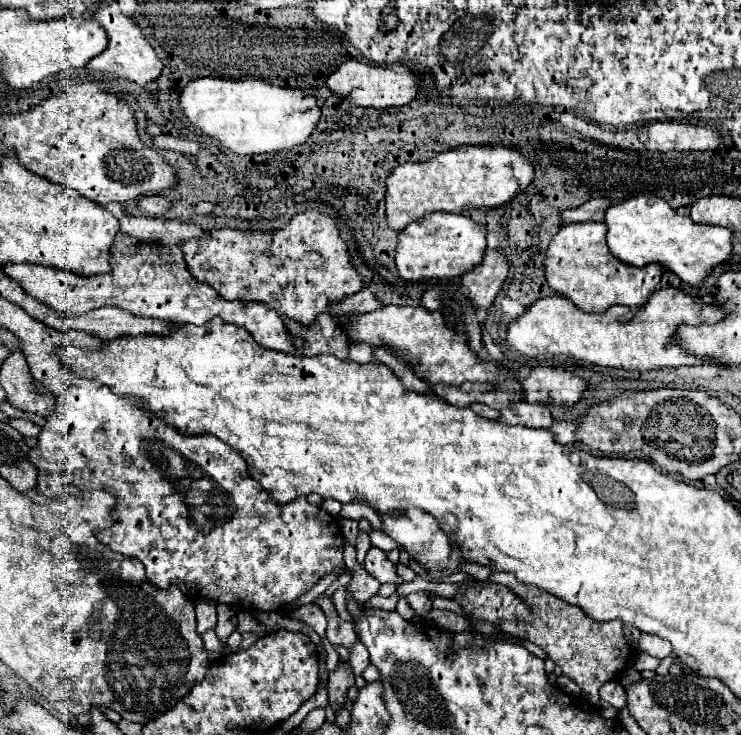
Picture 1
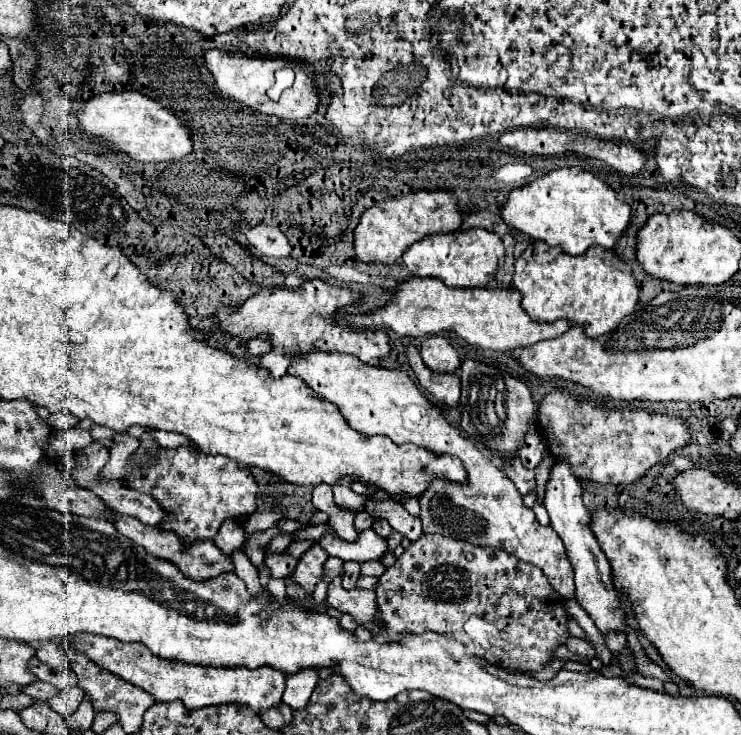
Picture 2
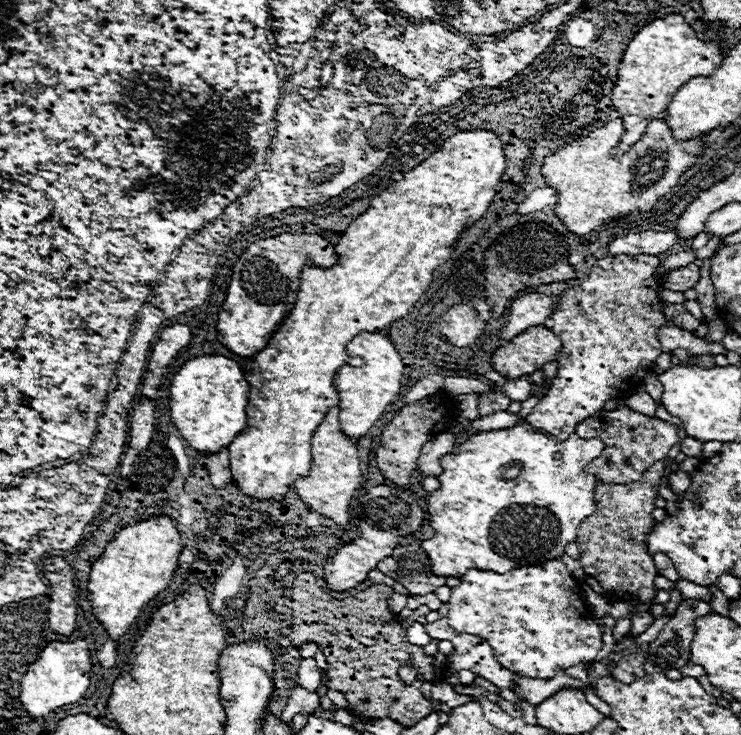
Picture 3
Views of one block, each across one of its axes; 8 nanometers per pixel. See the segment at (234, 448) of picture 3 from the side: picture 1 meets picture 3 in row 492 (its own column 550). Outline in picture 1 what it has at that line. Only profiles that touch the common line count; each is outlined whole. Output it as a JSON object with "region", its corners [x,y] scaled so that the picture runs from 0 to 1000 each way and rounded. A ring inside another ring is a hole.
{"region":[[[775,302],[761,305],[756,316],[745,324],[737,343],[737,381],[740,386],[772,408],[788,424],[818,424],[823,416],[839,414],[850,419],[866,416],[880,397],[891,392],[893,362],[874,359],[869,365],[850,362],[829,351],[818,329],[818,305],[815,302]]]}

